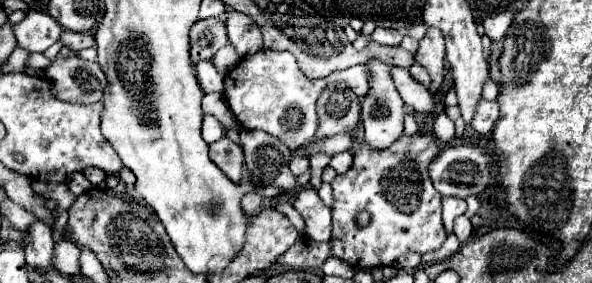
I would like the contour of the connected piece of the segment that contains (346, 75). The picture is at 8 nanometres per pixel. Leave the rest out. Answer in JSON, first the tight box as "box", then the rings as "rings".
{"box":[224,50,368,150],"rings":[[[260,50],[248,58],[242,58],[238,66],[224,76],[224,96],[242,128],[264,130],[280,138],[280,142],[284,142],[290,150],[298,150],[306,146],[318,130],[316,100],[324,92],[324,86],[328,86],[328,82],[344,82],[350,84],[350,90],[356,92],[356,96],[366,96],[366,78],[368,72],[364,66],[350,66],[346,70],[332,72],[324,80],[308,80],[298,70],[298,64],[290,52]]]}

